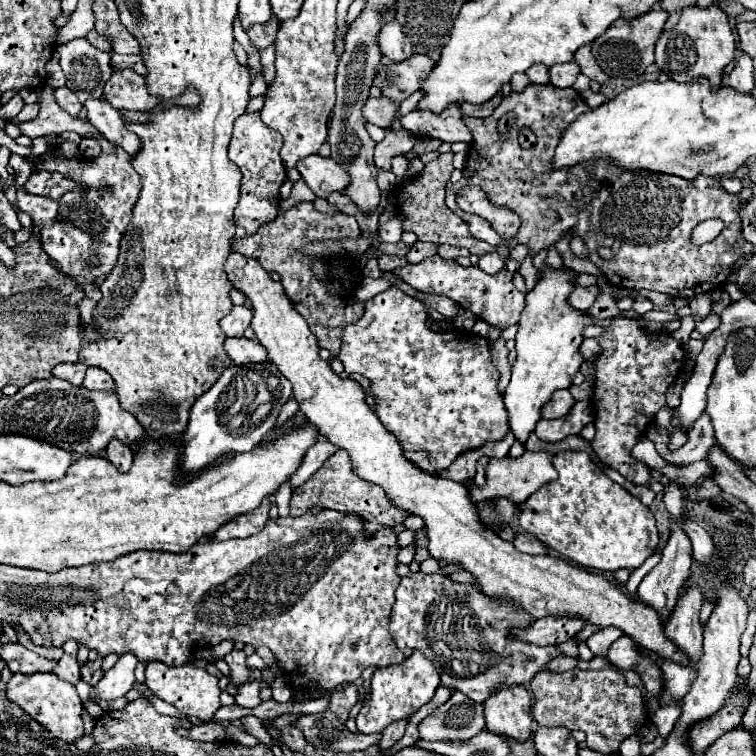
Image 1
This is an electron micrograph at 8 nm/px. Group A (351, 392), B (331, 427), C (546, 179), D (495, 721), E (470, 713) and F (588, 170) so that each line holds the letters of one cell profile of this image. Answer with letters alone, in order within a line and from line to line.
A B
C F
D
E

